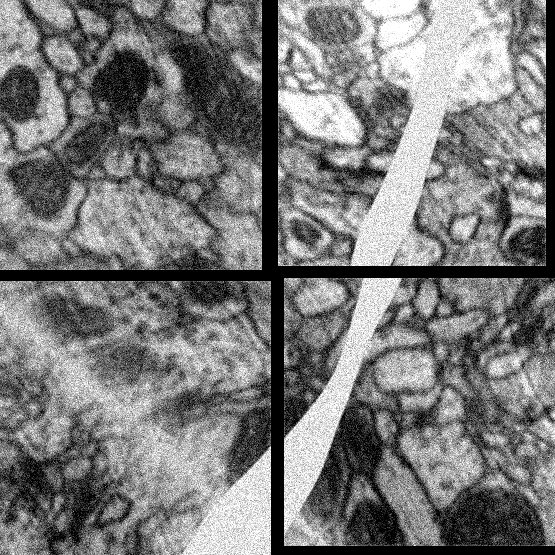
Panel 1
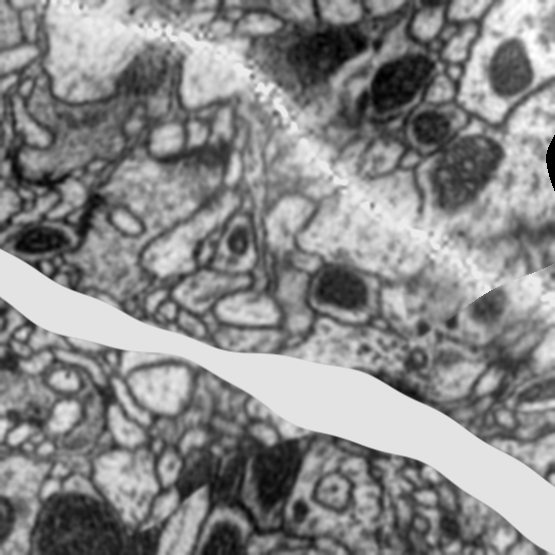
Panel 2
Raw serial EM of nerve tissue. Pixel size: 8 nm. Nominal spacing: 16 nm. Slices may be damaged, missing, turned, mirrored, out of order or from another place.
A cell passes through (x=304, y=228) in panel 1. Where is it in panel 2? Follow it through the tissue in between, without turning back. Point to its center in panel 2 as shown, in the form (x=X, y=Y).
(x=236, y=251)

